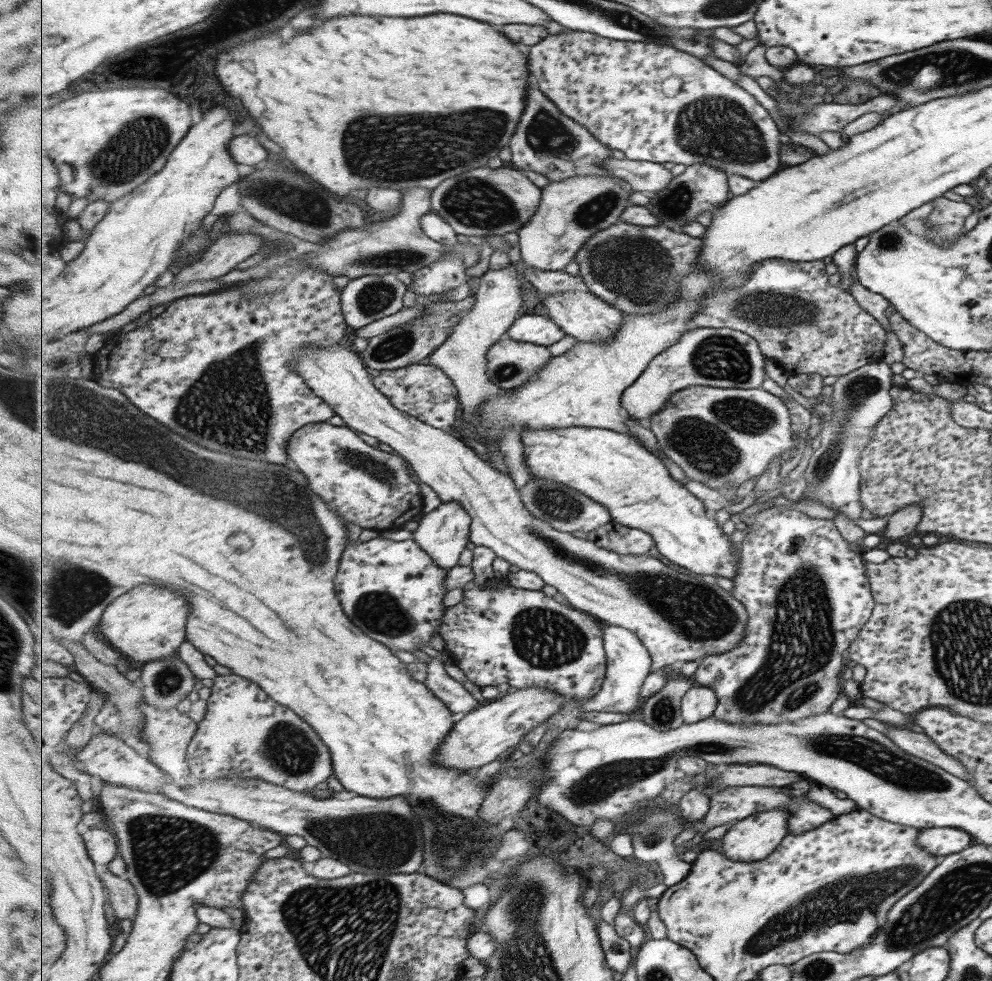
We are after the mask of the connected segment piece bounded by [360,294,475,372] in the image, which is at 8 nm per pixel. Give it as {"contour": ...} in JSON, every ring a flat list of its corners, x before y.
{"contour":[[465,297,460,301,445,300,431,301,423,304,429,308,430,314,423,315,420,319,410,320,403,328,394,328,369,339,369,347,360,356,364,357,367,367,379,372,383,370,397,370,413,364,426,362,433,352,436,352,450,338,453,327,460,322,468,310,475,306,475,297]]}

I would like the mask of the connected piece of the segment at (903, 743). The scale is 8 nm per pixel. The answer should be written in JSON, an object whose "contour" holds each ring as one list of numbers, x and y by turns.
{"contour":[[885,726,886,737,898,746,903,752,926,760,953,776,968,782,968,774,963,765,952,756,945,754,938,746,923,733,910,731,909,728]]}

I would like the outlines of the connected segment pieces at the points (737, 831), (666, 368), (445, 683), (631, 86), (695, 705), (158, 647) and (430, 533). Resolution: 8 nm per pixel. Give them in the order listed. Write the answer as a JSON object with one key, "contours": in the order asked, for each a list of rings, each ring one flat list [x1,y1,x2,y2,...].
{"contours":[[[775,808,739,821,722,838,723,854,735,861,759,861,769,858,789,835,789,812]],[[731,328,691,329,685,336,681,336,681,340,673,348,659,354,635,384,627,388,622,397,622,408,633,418,648,423,653,414,663,412,667,408,667,402,671,402,671,396,675,396,675,392,681,392,684,388,697,385,715,388,761,388,763,380,768,378,766,360,766,356,762,356,758,341,749,333]],[[438,657,432,658,427,664,427,676,424,683,454,712,473,712,479,706,479,701,473,698,463,683,449,676,446,665]],[[569,30,566,33,548,35,534,44,530,52,531,72,535,72,535,78,537,78,541,92,544,92,563,111,563,114,585,126,603,144,612,149,621,150,631,160,649,160,659,164,673,162,674,164,684,164,686,167,694,164,708,164,713,168,724,170,729,176,740,174,745,178,758,182,771,178,784,167,781,158,784,137,779,132,779,126,775,124,775,120,771,118,771,114,767,112,767,108,763,108,755,100,753,94,743,90,733,80,705,64,699,57,674,47,668,41,654,41,651,39,651,42,633,43,628,42,628,40,605,39,604,36,589,34,588,32]],[[695,685,682,698,684,722,695,724,706,718,711,718,717,707,718,696,716,692,711,687]],[[143,584,127,596,121,596,107,608,103,614,97,631,108,643,123,655,140,663,167,658,175,654,187,638,187,618,189,618,189,604,185,596,179,592]],[[451,501,441,504,419,521,419,525,413,533,413,538,428,552,438,564,438,567,451,569,459,564,461,555,467,550,470,540,470,530,473,526,473,518,467,509,459,501]]]}

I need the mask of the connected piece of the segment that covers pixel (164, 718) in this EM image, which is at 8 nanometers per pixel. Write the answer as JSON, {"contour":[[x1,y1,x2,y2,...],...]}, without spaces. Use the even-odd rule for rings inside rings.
{"contour":[[142,698,140,707,146,716,144,737,147,744,149,744,151,762,159,765,167,773,170,782,180,788,188,789,188,787,191,787,189,783,193,781,190,763,187,760,188,748,194,739,195,733,198,731,198,723,191,720,187,713,179,712,176,707,172,708,172,710,162,710,161,708,156,708,156,706,150,706,145,698]]}

